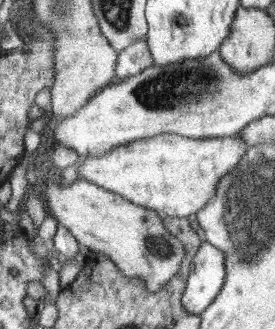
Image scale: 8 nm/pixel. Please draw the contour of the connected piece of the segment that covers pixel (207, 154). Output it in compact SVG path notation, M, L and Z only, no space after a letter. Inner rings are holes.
M163 134L160 136L153 136L145 139L135 140L132 141L132 143L127 143L126 145L115 147L112 151L101 154L101 156L91 155L80 157L83 158L83 162L81 162L81 177L83 177L83 179L87 179L87 181L91 181L91 183L95 183L95 185L101 185L101 187L105 187L105 189L113 191L113 193L121 194L123 197L129 199L129 201L135 203L135 205L145 206L147 209L157 210L165 217L169 216L187 218L189 217L189 215L198 215L199 210L207 206L207 204L209 204L209 200L213 200L213 196L215 196L215 193L217 193L217 182L219 182L219 179L225 176L225 174L231 172L231 170L233 170L233 167L237 166L237 163L241 161L241 158L243 158L243 155L245 155L248 148L249 147L245 146L243 144L243 141L241 141L241 139L237 137L237 134L229 137L201 139L183 137L177 134Z

